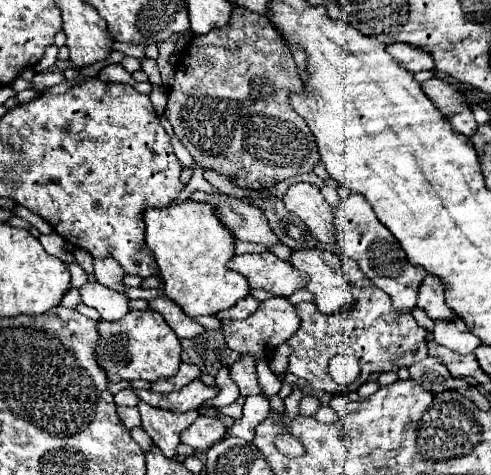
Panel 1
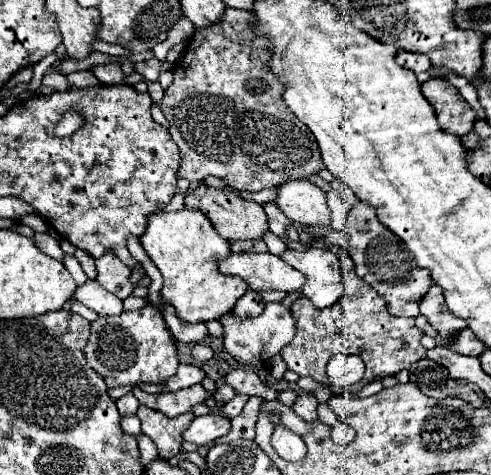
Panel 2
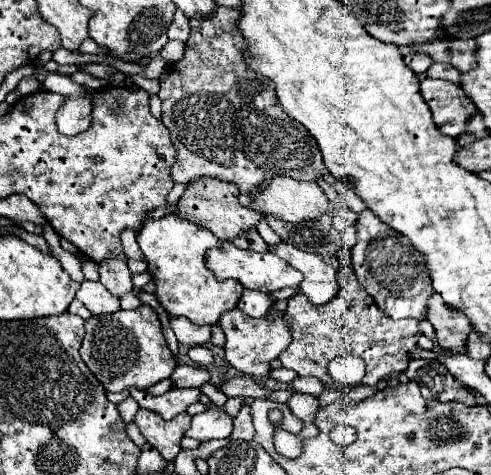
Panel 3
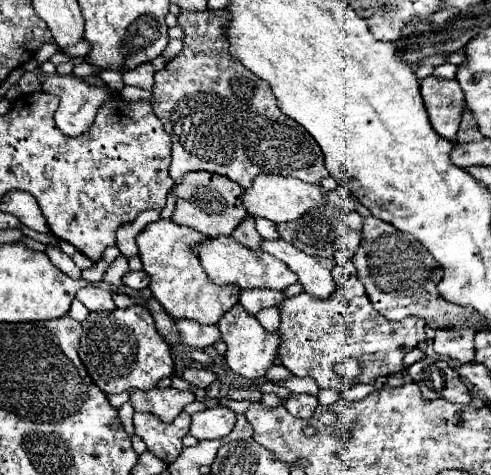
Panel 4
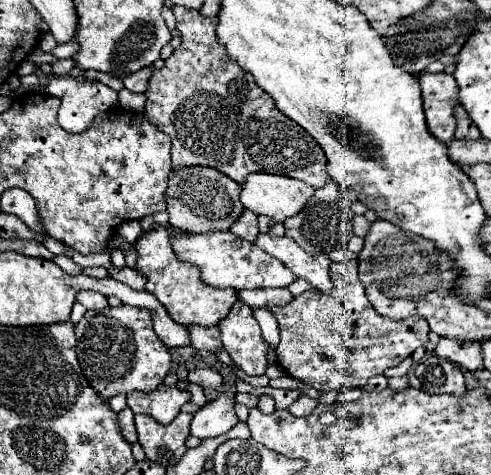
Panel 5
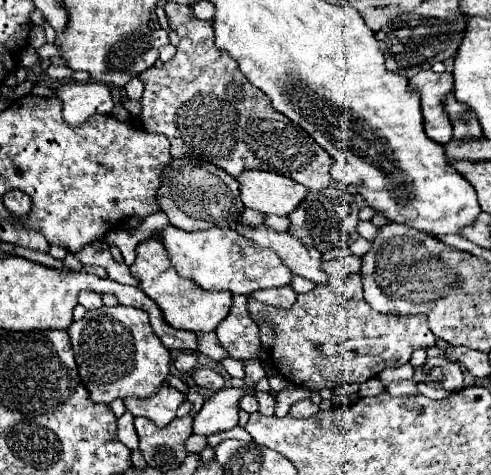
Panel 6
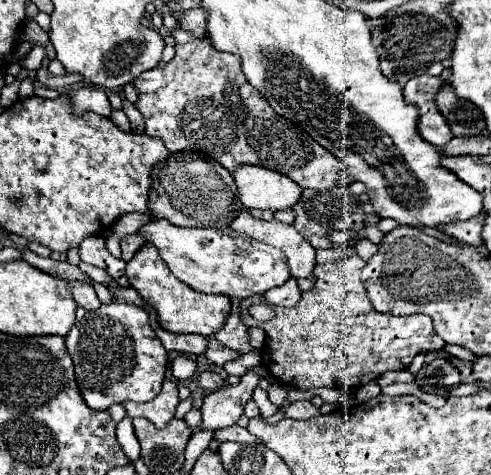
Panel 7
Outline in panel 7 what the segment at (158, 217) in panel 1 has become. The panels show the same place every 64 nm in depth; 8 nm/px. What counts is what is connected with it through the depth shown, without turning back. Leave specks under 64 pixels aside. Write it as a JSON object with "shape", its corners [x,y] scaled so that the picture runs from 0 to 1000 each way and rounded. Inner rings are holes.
{"shape":[[[293,514],[273,543],[257,556],[257,585],[265,606],[273,606],[297,640],[305,640],[318,653],[322,678],[334,695],[354,703],[407,703],[407,707],[432,707],[440,703],[468,661],[468,632],[464,623],[448,619],[407,619],[391,606],[383,606],[375,594],[367,594],[342,560],[326,547],[326,535],[310,514]]]}

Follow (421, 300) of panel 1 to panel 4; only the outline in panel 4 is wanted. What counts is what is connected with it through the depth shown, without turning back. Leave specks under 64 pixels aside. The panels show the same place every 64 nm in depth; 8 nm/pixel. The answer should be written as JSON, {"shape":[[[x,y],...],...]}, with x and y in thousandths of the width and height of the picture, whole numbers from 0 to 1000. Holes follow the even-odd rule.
{"shape":[[[957,691],[945,695],[888,695],[884,741],[896,754],[916,754],[937,766],[965,766],[965,699]]]}

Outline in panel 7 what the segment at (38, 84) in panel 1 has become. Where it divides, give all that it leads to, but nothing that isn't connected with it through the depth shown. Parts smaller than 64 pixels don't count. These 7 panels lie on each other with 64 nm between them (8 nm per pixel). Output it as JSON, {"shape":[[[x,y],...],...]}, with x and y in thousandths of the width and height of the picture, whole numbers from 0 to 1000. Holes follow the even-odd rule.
{"shape":[[[167,181],[163,189],[147,194],[147,215],[151,215],[151,236],[163,240],[163,236],[175,236],[175,232],[187,232],[204,244],[224,244],[228,240],[228,223],[220,215],[220,202],[212,189],[204,185],[183,185],[183,181]]]}

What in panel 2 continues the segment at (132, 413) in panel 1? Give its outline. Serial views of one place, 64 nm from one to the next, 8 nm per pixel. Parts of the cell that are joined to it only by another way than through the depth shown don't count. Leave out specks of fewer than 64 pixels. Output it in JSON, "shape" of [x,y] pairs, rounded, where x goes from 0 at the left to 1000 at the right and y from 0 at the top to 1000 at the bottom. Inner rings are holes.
{"shape":[[[253,876],[248,880],[248,905],[265,918],[281,918],[285,914],[285,884],[277,876]]]}

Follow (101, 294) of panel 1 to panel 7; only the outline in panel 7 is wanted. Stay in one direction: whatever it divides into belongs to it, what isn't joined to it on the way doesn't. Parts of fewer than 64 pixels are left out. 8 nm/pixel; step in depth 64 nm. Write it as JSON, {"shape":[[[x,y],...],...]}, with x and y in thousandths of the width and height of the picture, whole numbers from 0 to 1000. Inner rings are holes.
{"shape":[[[151,594],[147,606],[143,606],[143,615],[147,615],[151,636],[159,644],[167,644],[171,653],[196,653],[196,648],[204,648],[204,632],[196,627],[196,615],[191,615],[191,606],[183,598]]]}

